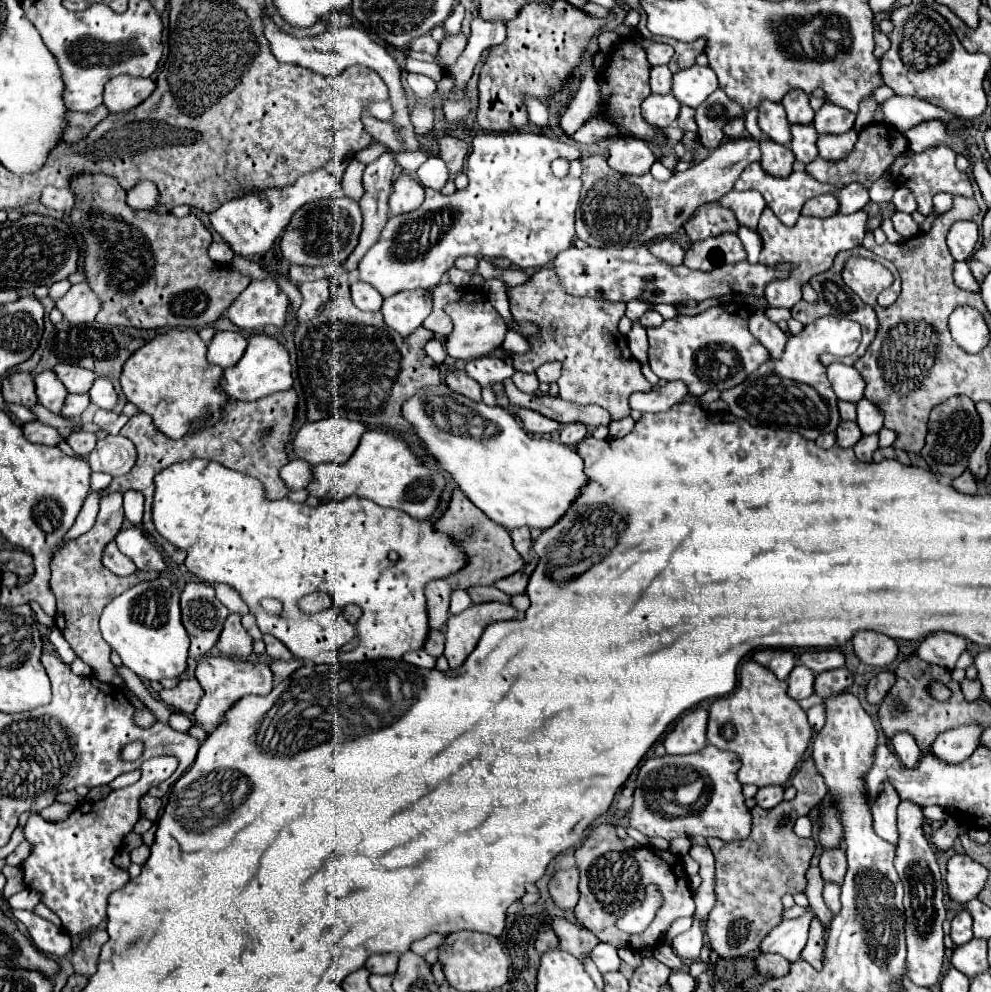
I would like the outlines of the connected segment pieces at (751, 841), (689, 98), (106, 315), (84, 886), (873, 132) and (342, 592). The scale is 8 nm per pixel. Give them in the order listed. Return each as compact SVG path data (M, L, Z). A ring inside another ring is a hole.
M806 759L800 771L794 775L792 785L796 787L796 797L792 801L782 801L774 809L752 809L752 833L748 839L726 843L722 839L708 839L708 845L716 857L716 907L708 917L706 933L710 939L710 947L722 959L736 959L736 957L754 957L758 953L760 941L782 921L782 897L786 893L802 893L806 887L806 871L810 867L810 859L814 855L814 839L800 839L794 833L794 823L800 815L808 815L828 793L822 775L814 769L814 761Z
M688 67L684 71L678 71L672 79L672 95L682 103L692 109L696 109L700 103L708 99L710 93L718 89L718 77L714 71L706 67Z
M80 175L76 179L72 179L70 189L76 193L76 205L70 213L70 219L76 227L76 231L82 233L84 243L86 243L86 257L84 257L84 271L86 277L90 281L90 287L94 289L94 293L102 299L102 309L96 317L96 321L106 323L106 325L118 325L118 327L138 327L138 329L158 329L158 327L194 327L194 329L202 329L206 325L212 325L228 307L230 303L240 295L242 289L248 287L250 279L240 275L238 271L230 269L228 265L222 263L214 263L208 257L208 245L212 243L212 233L202 225L202 221L190 213L186 217L176 217L172 213L158 213L158 211L134 211L128 207L126 203L126 191L118 185L118 181L114 177L108 175Z
M154 757L142 763L142 777L138 783L112 790L100 801L82 801L66 821L50 823L38 813L32 815L24 827L26 841L32 843L32 855L22 863L24 883L36 889L60 919L70 935L94 929L106 917L108 897L126 885L128 873L112 863L112 857L122 845L122 839L132 831L140 819L140 797L144 797L150 787L166 781L178 767L174 757Z
M870 123L868 127L864 127L860 131L858 143L854 145L854 151L840 161L826 161L822 157L814 159L812 163L806 165L806 171L822 181L822 183L832 183L832 185L848 185L852 181L862 183L866 189L870 189L870 185L882 177L882 173L900 157L904 155L904 151L908 149L908 143L904 139L904 133L894 131L894 127L890 127L888 123Z
M192 459L192 461L182 461L182 463L174 463L166 469L162 469L156 477L154 477L154 485L156 485L156 493L154 493L154 505L152 505L152 511L154 511L154 525L156 525L156 531L166 539L170 541L174 547L186 551L186 559L184 559L184 565L190 573L198 575L202 581L218 581L218 583L226 583L226 585L232 585L240 595L242 599L246 601L248 607L252 607L252 615L256 617L256 623L260 627L262 633L270 633L274 635L276 639L280 639L296 657L304 659L304 661L314 661L314 663L358 663L358 661L366 661L366 659L402 659L402 655L406 651L418 651L422 649L424 641L426 641L426 635L430 631L428 627L428 619L426 619L426 601L424 601L424 585L434 581L434 579L444 579L444 577L450 577L452 573L458 573L464 565L466 565L466 553L446 535L446 533L440 533L434 529L434 523L424 519L424 521L416 521L412 519L410 515L406 515L404 511L398 511L398 509L384 509L384 507L378 507L376 503L370 503L368 499L358 499L358 497L350 497L350 499L344 499L342 503L338 501L328 501L328 503L320 503L318 507L308 507L306 503L296 503L296 501L290 501L290 499L266 499L266 491L262 487L262 483L250 475L242 475L238 471L232 471L232 469L226 469L222 467L220 463L212 463L212 461L206 461L206 459ZM390 551L396 551L398 553L398 561L390 561L388 559L388 553ZM314 591L326 591L330 593L332 597L332 607L316 613L316 615L308 615L308 613L302 613L298 607L296 607L296 601L308 593L314 593ZM262 597L278 597L284 605L282 613L280 615L268 615L266 611L262 611L262 607L258 605L258 601ZM348 603L354 603L362 609L362 615L360 619L356 621L356 625L348 623L346 621L346 615L344 615L344 607ZM352 639L356 639L356 647L348 653L338 653L338 647L350 643Z

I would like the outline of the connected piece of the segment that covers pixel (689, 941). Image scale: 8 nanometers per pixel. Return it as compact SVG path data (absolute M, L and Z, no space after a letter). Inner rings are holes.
M696 921L688 931L680 933L676 939L672 939L672 949L676 951L676 955L680 955L682 959L688 959L688 961L696 961L700 957L702 945L704 945L704 935L702 935L700 923L696 923ZM674 941L676 941L676 947L688 947L688 949L674 949Z

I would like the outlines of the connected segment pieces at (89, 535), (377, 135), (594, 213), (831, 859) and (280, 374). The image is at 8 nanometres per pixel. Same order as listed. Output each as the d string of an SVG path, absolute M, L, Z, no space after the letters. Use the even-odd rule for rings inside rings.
M108 493L100 501L100 513L96 517L96 523L90 531L82 533L80 537L68 541L58 555L52 559L52 577L50 577L50 589L56 597L58 611L54 617L54 623L60 627L64 639L70 643L70 647L76 651L76 655L90 665L102 683L112 683L112 685L122 685L122 677L116 675L116 667L110 663L110 645L102 639L100 629L98 629L98 617L106 603L122 591L128 591L130 587L146 581L146 579L156 579L158 573L144 573L136 571L130 577L118 577L112 571L108 571L102 565L102 551L108 541L116 537L116 533L122 529L124 523L124 509L122 509L122 493Z
M366 115L362 117L362 123L366 125L366 133L372 135L378 143L386 145L386 147L392 149L392 151L402 149L402 147L398 145L398 137L396 137L396 133L392 131L392 125L390 125L390 123L380 121L380 119L374 119L374 117L366 117Z
M750 135L722 143L706 159L694 163L684 173L674 173L668 181L656 181L650 173L640 177L622 175L612 171L604 157L586 157L582 159L582 197L576 211L576 235L592 247L638 247L654 237L672 235L688 221L694 207L718 201L730 193L736 179L754 161L760 161L760 147Z
M830 849L830 851L824 851L822 857L820 857L820 871L822 871L822 877L826 881L832 881L832 883L838 883L842 885L842 879L846 875L847 859L844 849Z
M254 335L248 341L248 349L244 357L230 369L224 371L222 379L222 389L238 401L256 401L266 395L272 395L276 391L284 391L292 387L292 365L290 365L290 355L282 343L268 335Z

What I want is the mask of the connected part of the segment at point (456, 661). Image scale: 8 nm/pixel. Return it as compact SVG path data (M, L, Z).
M508 603L472 605L458 615L450 615L444 631L444 657L448 659L450 669L458 669L466 661L466 657L474 651L480 635L490 623L508 619L522 619L522 613Z

